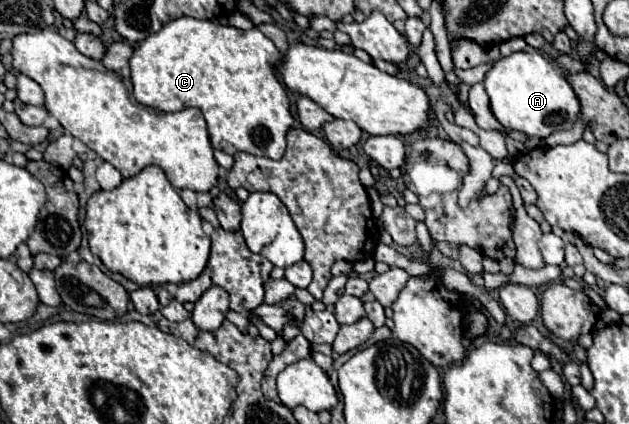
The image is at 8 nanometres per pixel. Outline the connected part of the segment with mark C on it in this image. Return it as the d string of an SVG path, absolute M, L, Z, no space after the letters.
M180 17L166 23L158 33L146 37L130 57L134 97L140 105L158 111L182 111L196 107L202 111L214 149L234 155L238 151L250 155L266 155L270 159L280 159L286 151L286 133L294 119L290 115L290 101L284 85L274 77L270 61L278 57L276 45L260 33L256 27L242 31L236 27L200 21L194 17Z

